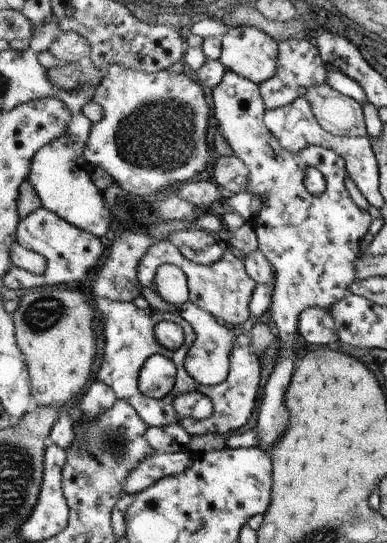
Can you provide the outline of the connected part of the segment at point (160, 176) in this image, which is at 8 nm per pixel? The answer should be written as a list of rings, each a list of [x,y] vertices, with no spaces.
[[[121,64],[111,66],[103,73],[101,81],[95,101],[105,106],[105,118],[101,122],[94,123],[85,152],[86,160],[92,169],[101,168],[131,196],[141,200],[164,195],[167,189],[191,181],[195,174],[207,169],[209,152],[205,134],[207,134],[209,106],[197,82],[193,82],[185,74],[169,70],[147,74],[133,68],[125,68]]]

